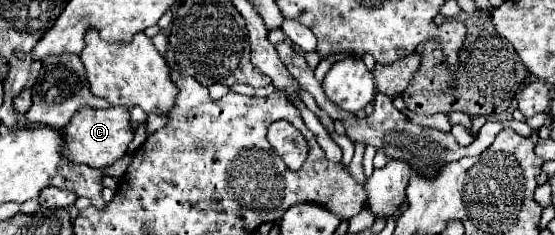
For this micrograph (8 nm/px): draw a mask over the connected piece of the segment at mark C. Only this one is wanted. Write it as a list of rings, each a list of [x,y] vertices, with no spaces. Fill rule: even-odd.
[[[112,106],[106,110],[84,108],[64,128],[64,136],[68,136],[68,148],[64,148],[64,156],[68,156],[68,160],[72,160],[74,164],[86,164],[92,168],[112,166],[126,154],[128,144],[134,138],[130,110],[124,106]]]

